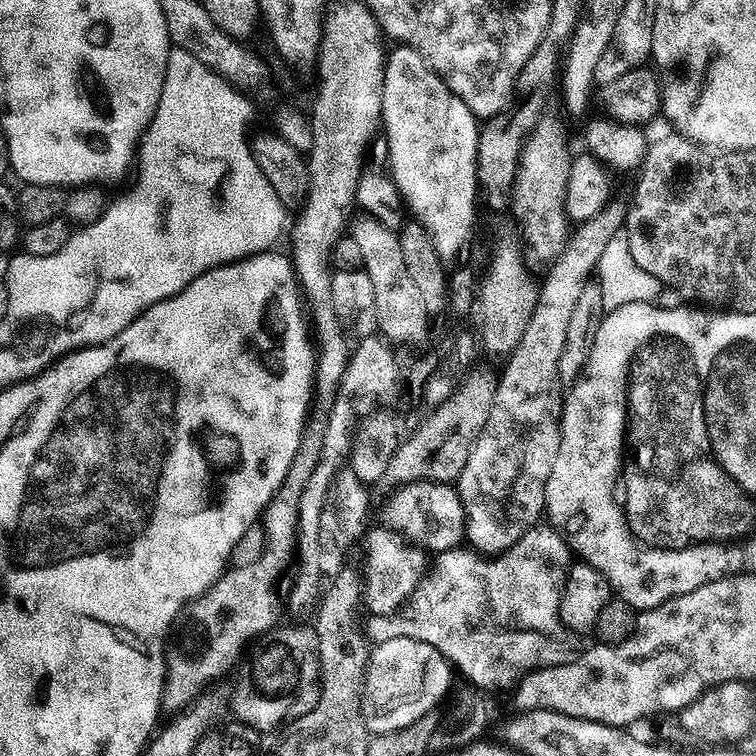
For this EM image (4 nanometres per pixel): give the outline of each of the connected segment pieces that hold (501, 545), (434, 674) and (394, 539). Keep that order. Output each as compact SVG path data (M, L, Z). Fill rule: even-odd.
M584 222L580 228L571 233L564 248L555 260L547 265L548 273L544 276L544 284L539 285L536 293L536 305L522 330L522 336L513 352L508 353L504 373L500 381L494 384L492 405L485 425L476 436L469 450L469 457L461 470L454 487L459 493L460 502L464 507L464 536L473 544L477 553L491 558L505 552L527 528L533 527L541 519L544 512L544 483L552 469L554 458L560 445L560 417L562 415L562 388L560 383L559 358L562 346L565 345L566 326L570 316L581 305L580 294L584 279L596 268L604 248L595 244L595 223Z
M398 637L375 645L369 651L360 689L360 716L369 733L410 726L410 722L433 711L448 690L448 672L450 665L444 655L426 642Z
M383 526L369 531L363 537L364 572L368 575L362 584L362 604L373 616L389 616L405 603L416 584L420 581L426 566L425 553L421 549L403 542L398 536ZM400 604L400 606L399 606Z

